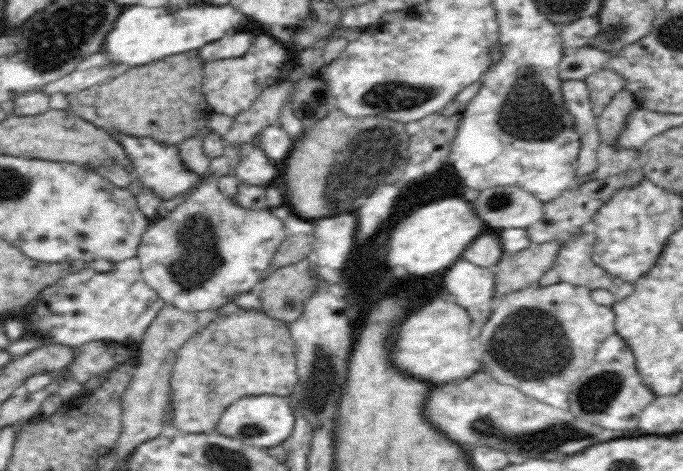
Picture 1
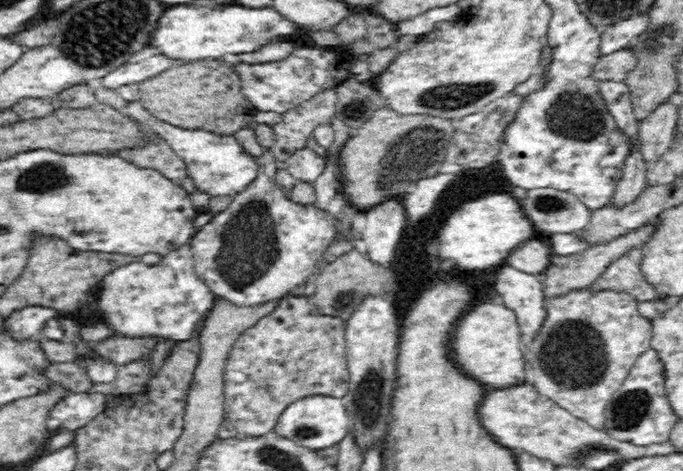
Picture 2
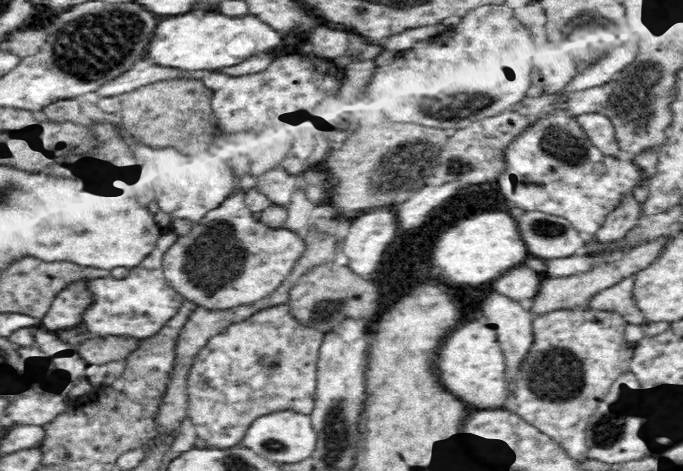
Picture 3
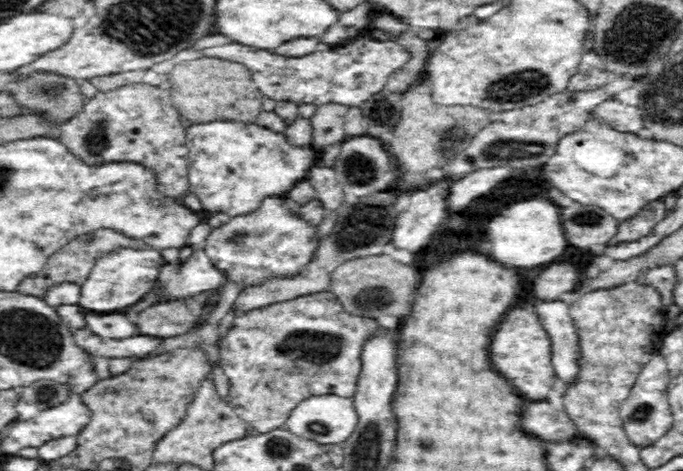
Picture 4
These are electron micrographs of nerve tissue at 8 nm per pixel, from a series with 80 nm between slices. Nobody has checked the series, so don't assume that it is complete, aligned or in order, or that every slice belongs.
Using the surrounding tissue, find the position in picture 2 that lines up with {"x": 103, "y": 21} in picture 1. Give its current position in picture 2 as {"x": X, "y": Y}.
{"x": 139, "y": 21}

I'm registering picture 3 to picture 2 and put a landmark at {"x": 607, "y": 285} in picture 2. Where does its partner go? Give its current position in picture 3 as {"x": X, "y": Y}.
{"x": 592, "y": 309}

